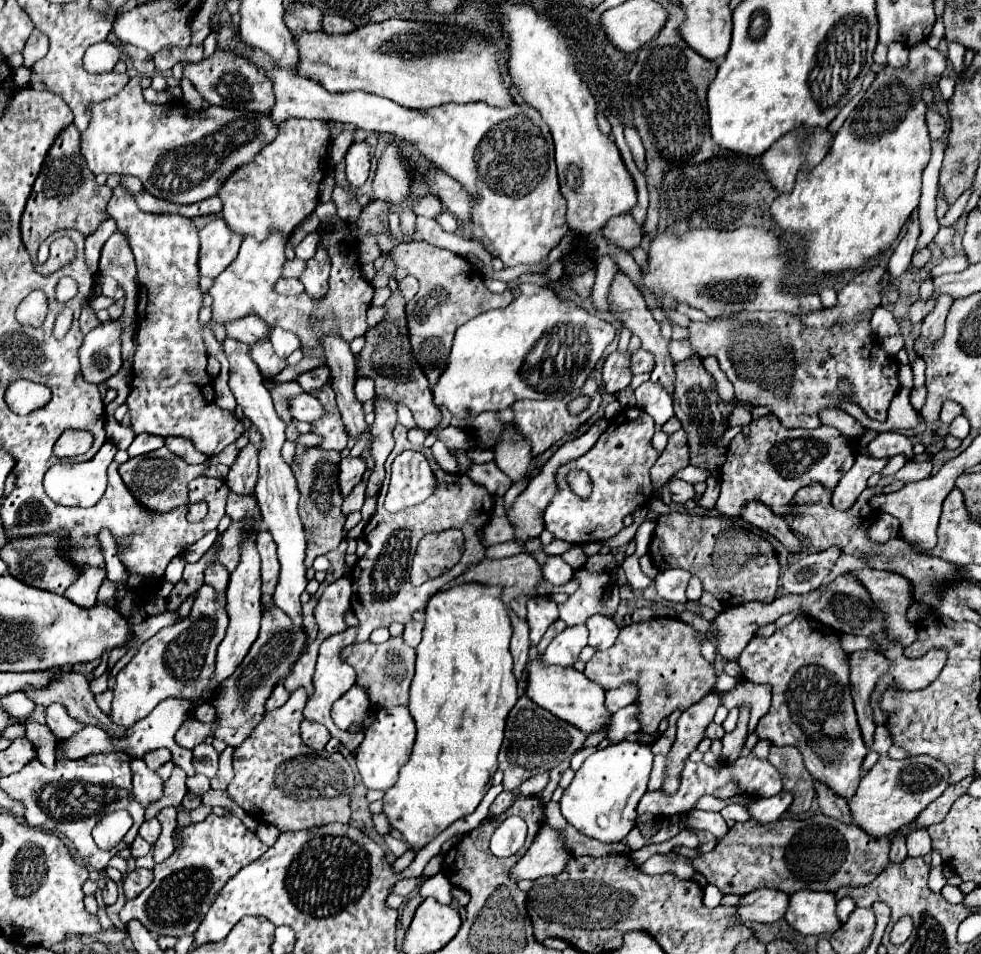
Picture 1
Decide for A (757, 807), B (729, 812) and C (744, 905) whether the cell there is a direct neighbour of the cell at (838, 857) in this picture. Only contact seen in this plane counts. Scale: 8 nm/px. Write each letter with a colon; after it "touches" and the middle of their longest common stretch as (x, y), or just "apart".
A: touches (764, 821)
B: touches (743, 821)
C: touches (768, 888)

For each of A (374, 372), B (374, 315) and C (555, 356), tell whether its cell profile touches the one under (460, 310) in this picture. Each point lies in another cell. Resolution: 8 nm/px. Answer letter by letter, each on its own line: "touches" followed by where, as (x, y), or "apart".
A: touches (411, 348)
B: apart
C: touches (456, 331)

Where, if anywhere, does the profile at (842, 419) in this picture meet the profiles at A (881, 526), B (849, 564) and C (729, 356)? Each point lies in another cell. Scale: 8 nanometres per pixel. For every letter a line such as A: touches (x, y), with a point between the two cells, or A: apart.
A: apart
B: apart
C: touches (823, 407)

